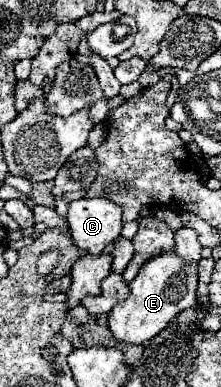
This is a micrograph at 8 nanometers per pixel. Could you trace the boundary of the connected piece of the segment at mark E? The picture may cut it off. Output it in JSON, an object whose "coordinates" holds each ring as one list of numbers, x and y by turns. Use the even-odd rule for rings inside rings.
{"coordinates":[[173,250,159,252,151,260,147,260,135,280,129,284,129,298,121,300,109,314,109,330,119,342,127,344,145,344,157,332,161,332,169,320,189,308,195,306,195,290,197,290,197,262,181,260]]}

